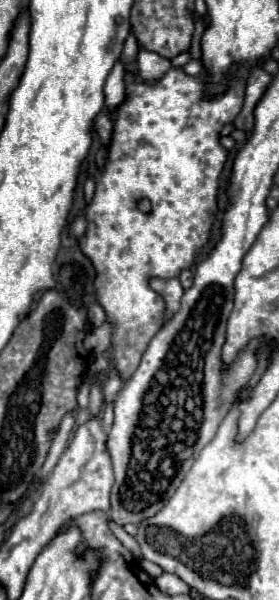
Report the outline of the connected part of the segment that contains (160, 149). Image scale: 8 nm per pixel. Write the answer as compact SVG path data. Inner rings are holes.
M171 68L157 84L151 84L151 86L143 84L143 82L135 82L133 76L125 76L125 82L127 82L127 98L115 112L115 128L113 128L113 138L111 138L111 144L109 144L109 160L107 160L107 164L101 172L97 172L93 164L89 168L89 174L93 174L97 178L97 188L95 188L95 196L93 196L89 208L87 208L87 232L81 240L81 250L93 262L93 266L97 270L97 278L95 278L97 300L105 308L107 318L115 324L115 332L113 332L113 340L111 340L115 350L113 350L109 362L115 362L121 378L131 378L131 374L137 370L137 366L141 362L141 356L143 356L143 350L147 348L147 342L151 342L151 338L159 332L159 326L163 322L163 310L165 310L163 298L149 288L147 280L153 278L153 276L155 278L177 278L181 274L181 270L191 268L195 264L199 252L207 246L207 242L211 238L211 228L215 224L215 214L217 214L219 180L221 180L221 172L225 168L225 162L229 160L229 152L221 146L219 134L221 134L221 128L227 122L233 122L239 116L239 110L243 108L243 90L245 90L243 82L245 80L241 80L241 76L233 76L231 88L227 90L227 94L221 94L219 98L205 98L203 76L187 76L181 68ZM141 198L147 198L151 202L151 212L149 214L143 214L141 210L137 210L137 202Z

